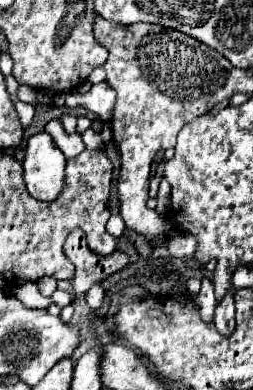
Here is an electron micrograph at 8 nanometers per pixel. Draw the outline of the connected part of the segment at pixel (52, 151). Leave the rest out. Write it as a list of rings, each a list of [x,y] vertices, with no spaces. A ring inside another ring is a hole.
[[[47,132],[33,134],[25,150],[23,170],[29,194],[43,202],[57,200],[65,186],[65,154]]]

